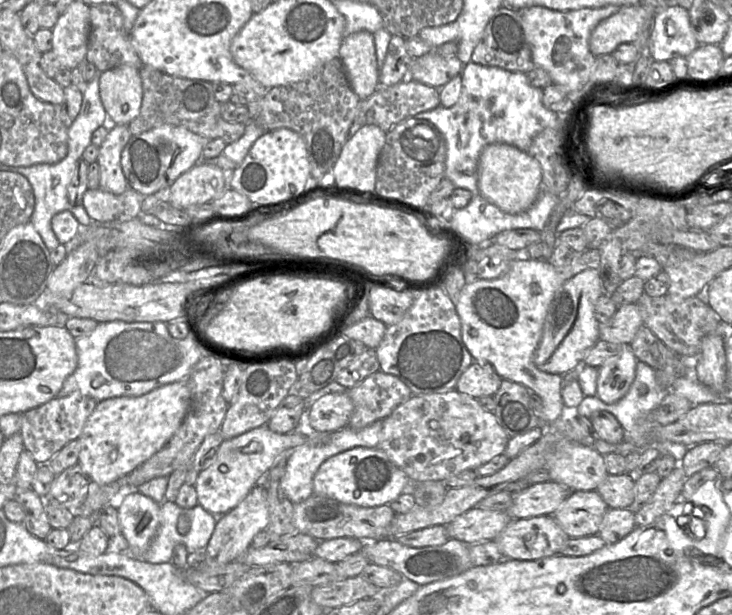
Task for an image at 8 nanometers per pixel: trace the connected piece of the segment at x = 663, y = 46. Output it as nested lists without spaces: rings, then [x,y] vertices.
[[[673,6],[655,15],[648,40],[648,51],[654,61],[688,57],[699,45],[687,9]]]

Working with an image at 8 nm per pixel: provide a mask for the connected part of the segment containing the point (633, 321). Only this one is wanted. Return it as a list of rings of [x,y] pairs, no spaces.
[[[637,303],[619,306],[614,316],[599,325],[599,338],[612,343],[630,344],[638,329],[643,326],[643,317]]]

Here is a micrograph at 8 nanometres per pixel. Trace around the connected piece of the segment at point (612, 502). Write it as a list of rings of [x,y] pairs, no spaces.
[[[608,475],[596,491],[609,508],[625,509],[634,507],[634,486],[634,475]]]

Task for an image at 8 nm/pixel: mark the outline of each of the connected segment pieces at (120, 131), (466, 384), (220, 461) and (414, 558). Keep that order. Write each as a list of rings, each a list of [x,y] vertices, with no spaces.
[[[116,124],[99,147],[99,188],[115,195],[122,194],[128,188],[121,167],[121,154],[131,136],[126,125]]]
[[[474,361],[459,378],[456,390],[475,399],[494,397],[502,381],[490,364]]]
[[[267,425],[254,428],[244,434],[241,434],[232,439],[224,440],[216,453],[213,462],[197,477],[195,489],[197,493],[197,501],[204,510],[211,513],[215,517],[222,516],[234,509],[248,493],[264,479],[268,470],[272,467],[276,458],[284,451],[290,448],[295,448],[304,444],[319,445],[322,444],[326,436],[329,434],[312,435],[306,437],[296,432],[287,434],[279,434],[271,431]]]
[[[395,539],[365,542],[362,553],[369,564],[387,567],[398,572],[403,579],[408,579],[419,586],[457,576],[472,567],[470,545],[450,539],[446,543],[424,548],[413,548],[398,543]]]

